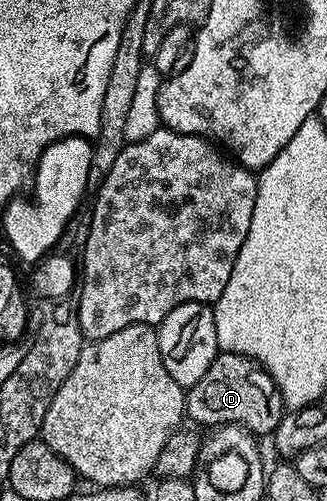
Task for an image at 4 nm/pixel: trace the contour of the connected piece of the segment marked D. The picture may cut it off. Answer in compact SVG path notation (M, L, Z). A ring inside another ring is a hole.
M217 352L214 363L210 363L210 371L206 371L206 375L202 375L202 379L198 379L198 383L187 386L184 407L189 422L197 421L200 425L208 425L207 427L240 425L253 435L275 433L278 423L286 412L284 400L274 379L257 361L251 361L246 355L222 352Z

